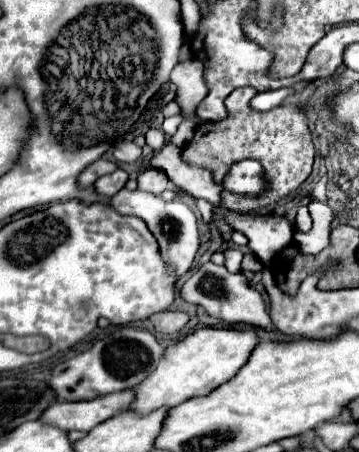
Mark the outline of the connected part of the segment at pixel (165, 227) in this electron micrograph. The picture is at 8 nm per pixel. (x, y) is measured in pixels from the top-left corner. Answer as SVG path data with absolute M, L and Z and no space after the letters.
M123 188L111 198L111 206L119 214L137 216L137 218L145 220L145 224L149 226L151 234L159 242L159 252L161 252L163 262L167 266L173 266L177 278L181 278L183 274L189 272L189 268L191 268L191 264L195 260L195 254L199 250L199 230L197 230L197 218L195 218L193 210L187 204L183 204L181 200L165 202L163 198L159 198L155 194L145 194L141 190Z

